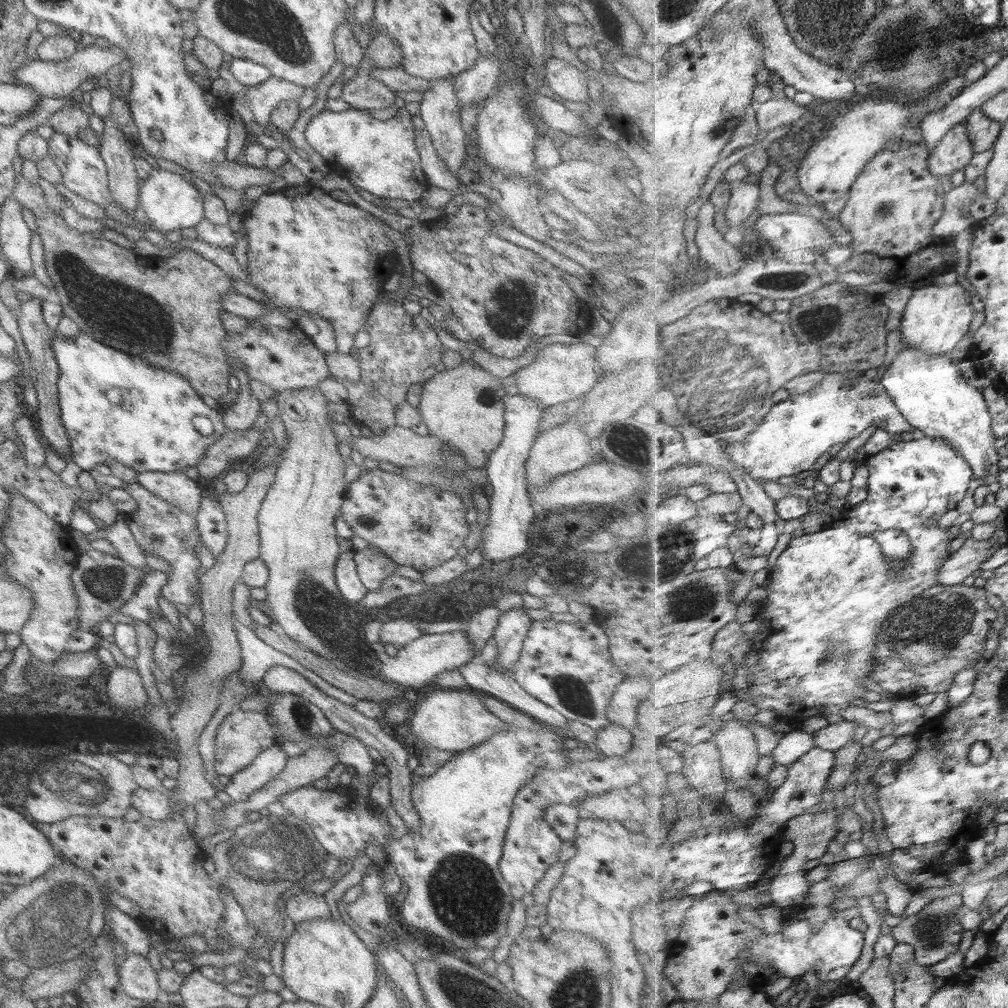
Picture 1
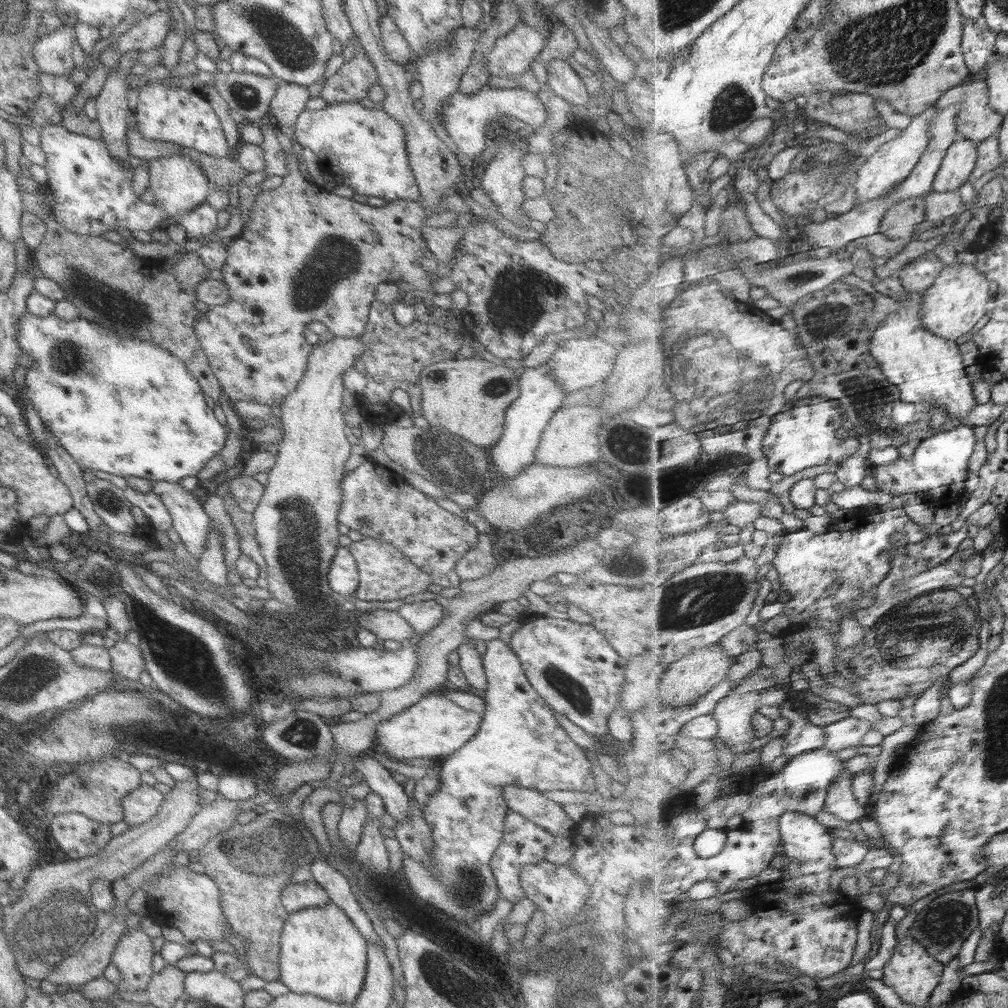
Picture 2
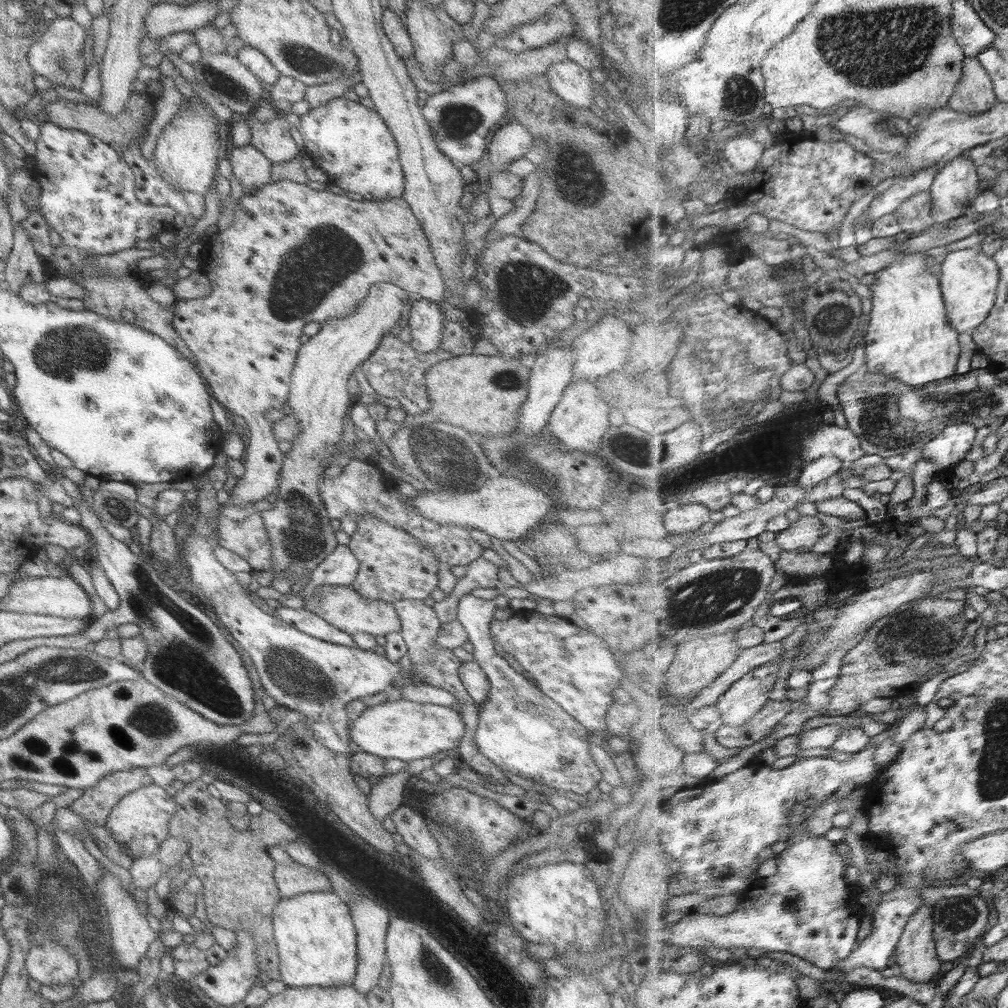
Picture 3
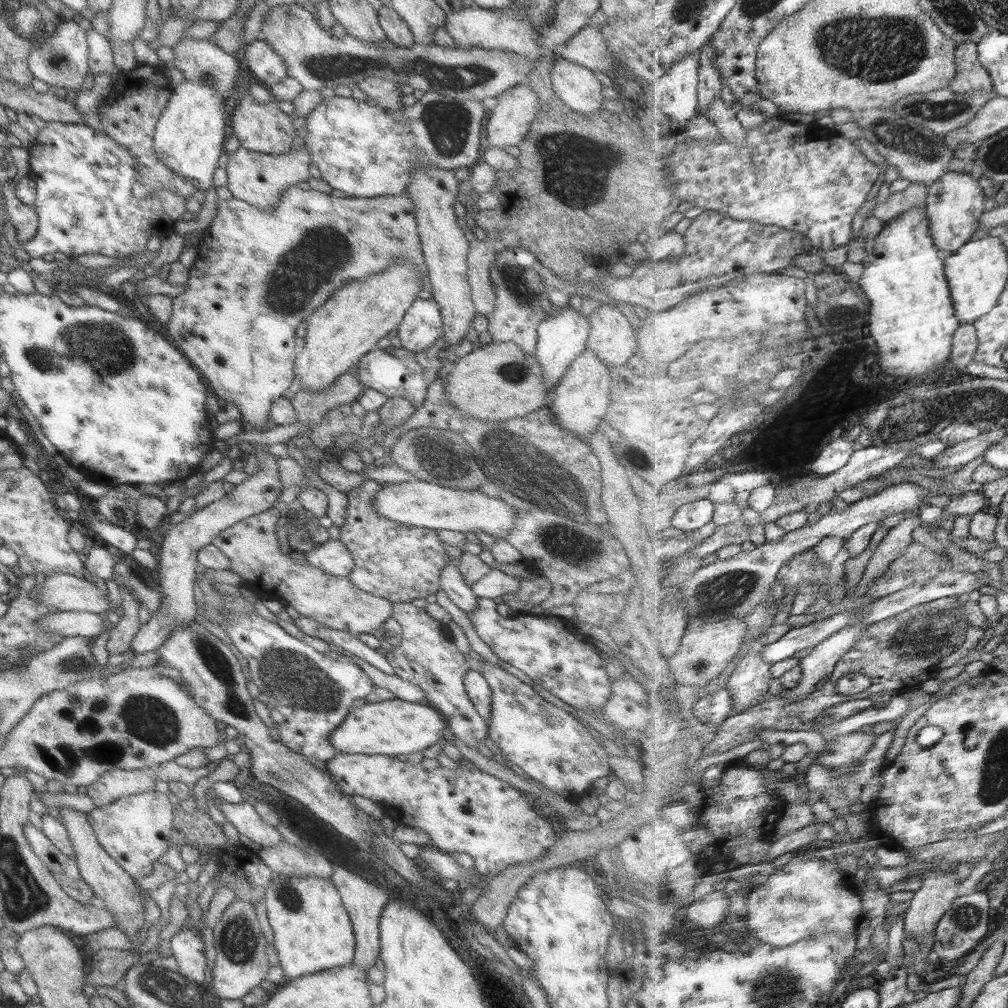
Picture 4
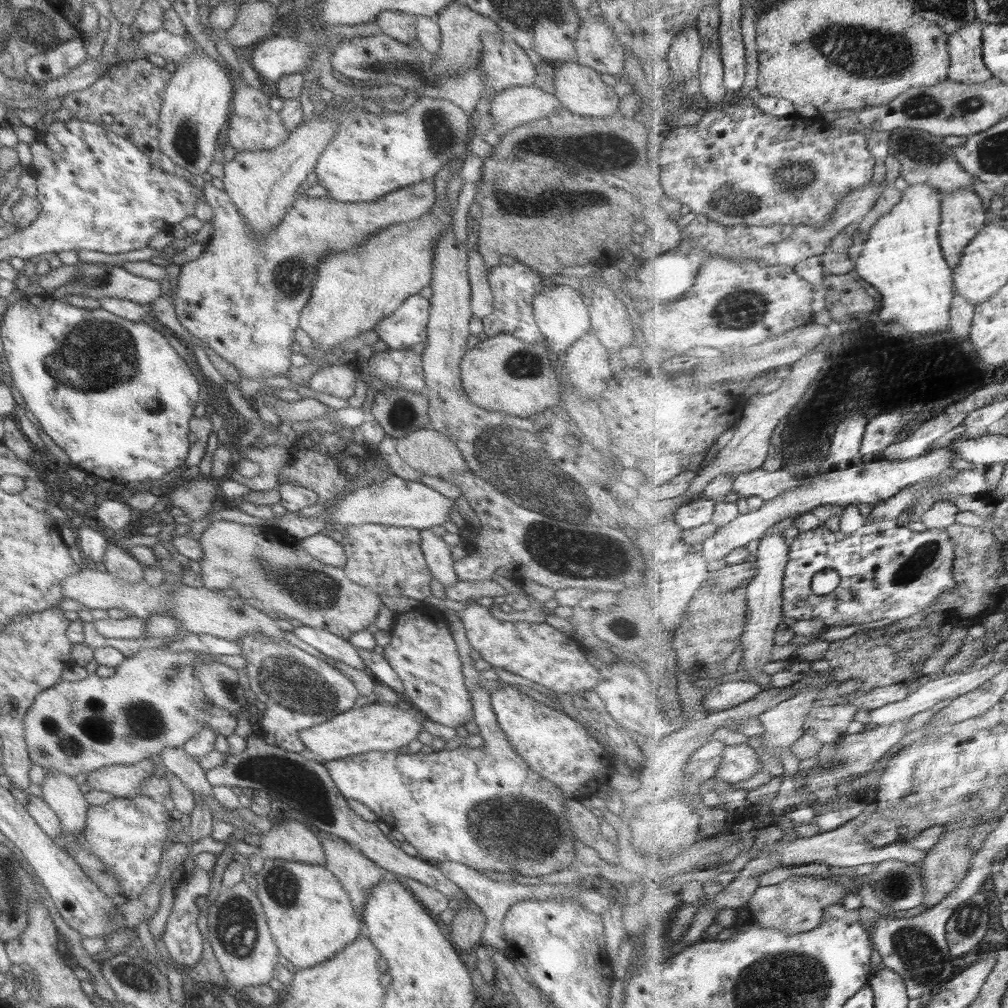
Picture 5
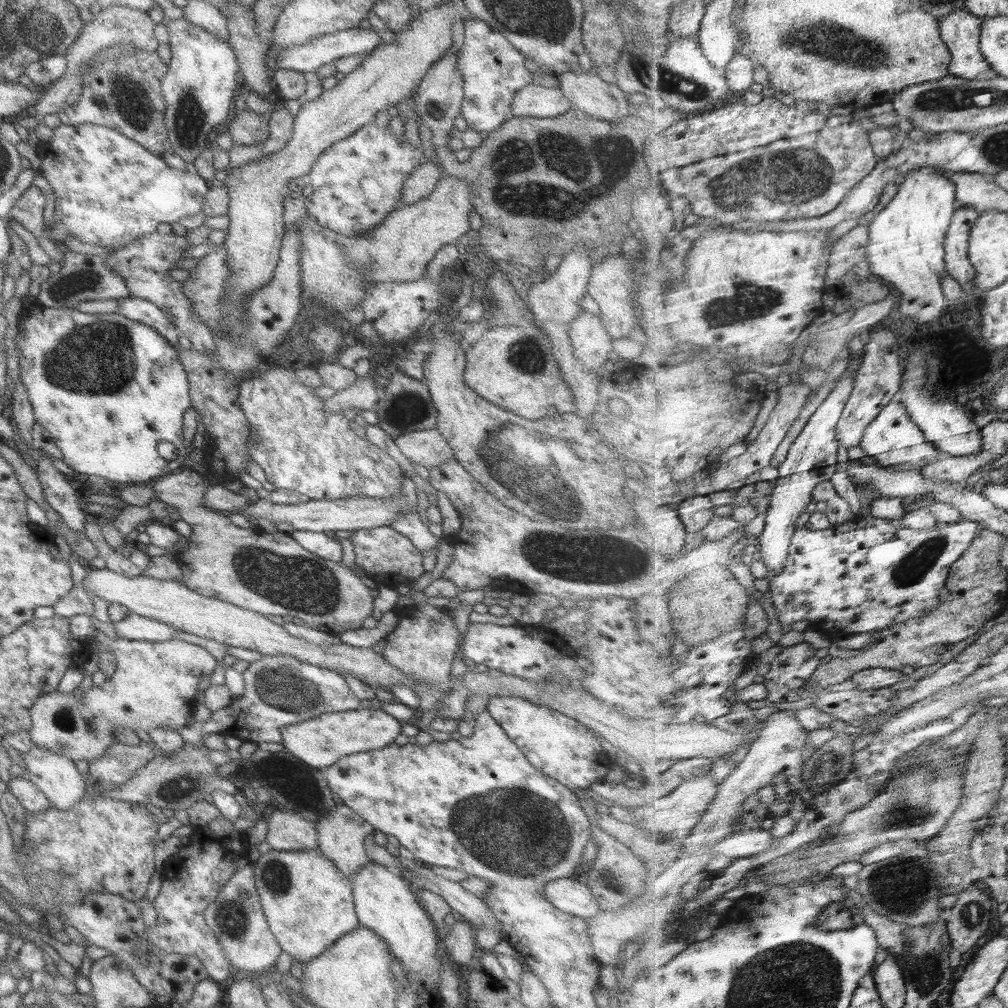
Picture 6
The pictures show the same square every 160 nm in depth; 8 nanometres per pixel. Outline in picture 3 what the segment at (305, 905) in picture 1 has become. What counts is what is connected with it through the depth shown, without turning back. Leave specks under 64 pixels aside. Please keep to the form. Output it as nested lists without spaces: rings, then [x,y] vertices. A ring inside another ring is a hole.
[[[294,861],[291,865],[282,865],[282,863],[275,865],[273,876],[281,899],[291,898],[296,894],[331,889],[331,883],[324,873],[309,866],[301,866]]]

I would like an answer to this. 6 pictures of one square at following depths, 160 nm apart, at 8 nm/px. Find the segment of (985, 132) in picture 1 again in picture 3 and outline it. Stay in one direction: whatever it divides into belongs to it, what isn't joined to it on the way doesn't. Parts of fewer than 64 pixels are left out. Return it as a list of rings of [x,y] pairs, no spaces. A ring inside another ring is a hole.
[[[966,57],[963,72],[963,79],[946,108],[969,115],[981,115],[993,109],[999,102],[995,84],[978,58]]]

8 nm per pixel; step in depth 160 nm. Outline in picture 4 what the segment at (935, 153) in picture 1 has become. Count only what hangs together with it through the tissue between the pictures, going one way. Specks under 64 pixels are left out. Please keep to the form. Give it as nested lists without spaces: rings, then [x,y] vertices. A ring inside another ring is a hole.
[[[949,172],[928,188],[926,215],[930,221],[931,236],[941,251],[957,253],[969,242],[973,232],[980,227],[987,197],[980,180],[965,172]]]

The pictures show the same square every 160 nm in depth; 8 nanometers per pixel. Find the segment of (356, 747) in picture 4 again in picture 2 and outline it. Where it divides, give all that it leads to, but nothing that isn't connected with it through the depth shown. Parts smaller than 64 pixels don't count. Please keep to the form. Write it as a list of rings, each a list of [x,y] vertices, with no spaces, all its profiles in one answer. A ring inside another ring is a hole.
[[[433,693],[420,698],[399,714],[385,718],[376,726],[377,746],[385,756],[395,761],[411,758],[438,759],[463,746],[478,729],[480,714],[465,710],[448,698]]]

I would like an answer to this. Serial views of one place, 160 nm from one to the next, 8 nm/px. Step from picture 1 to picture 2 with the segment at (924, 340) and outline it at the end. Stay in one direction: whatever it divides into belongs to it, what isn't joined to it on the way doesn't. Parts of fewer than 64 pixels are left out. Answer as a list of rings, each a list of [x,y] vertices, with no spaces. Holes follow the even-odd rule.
[[[959,262],[945,265],[931,288],[924,291],[923,323],[927,330],[941,338],[960,342],[985,321],[987,302],[993,300],[994,285],[977,266]]]

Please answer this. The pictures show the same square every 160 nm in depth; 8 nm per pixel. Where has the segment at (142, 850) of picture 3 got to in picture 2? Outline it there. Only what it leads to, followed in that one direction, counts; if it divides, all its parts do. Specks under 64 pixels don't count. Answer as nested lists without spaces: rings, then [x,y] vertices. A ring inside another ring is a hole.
[[[140,784],[121,799],[122,820],[131,827],[149,820],[161,808],[163,798],[154,787]]]

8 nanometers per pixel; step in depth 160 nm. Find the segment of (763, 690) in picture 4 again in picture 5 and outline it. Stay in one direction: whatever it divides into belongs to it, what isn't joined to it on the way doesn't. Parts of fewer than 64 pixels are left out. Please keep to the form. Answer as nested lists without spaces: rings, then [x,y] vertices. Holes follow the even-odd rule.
[[[777,530],[777,532],[771,531],[767,536],[765,536],[758,546],[757,557],[757,566],[759,568],[759,573],[753,577],[750,583],[747,585],[745,592],[748,596],[749,600],[749,612],[747,613],[747,620],[744,626],[745,632],[740,636],[740,641],[744,646],[744,657],[746,660],[746,669],[748,670],[749,677],[746,678],[747,682],[757,682],[757,677],[760,674],[765,673],[766,664],[769,664],[771,660],[771,652],[773,649],[776,649],[776,644],[774,641],[775,635],[777,634],[777,628],[779,628],[779,624],[783,622],[784,617],[784,608],[783,608],[783,590],[784,590],[784,580],[785,580],[785,569],[789,564],[789,554],[790,554],[790,546],[787,546],[787,540],[783,538],[781,532]]]

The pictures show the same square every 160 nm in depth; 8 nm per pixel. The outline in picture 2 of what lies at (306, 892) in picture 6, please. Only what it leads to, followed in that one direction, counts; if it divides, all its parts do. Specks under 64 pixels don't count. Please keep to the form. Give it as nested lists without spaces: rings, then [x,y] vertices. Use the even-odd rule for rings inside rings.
[[[334,904],[312,906],[289,912],[279,937],[278,980],[291,993],[309,994],[327,1002],[352,1005],[357,999],[366,969],[366,940],[359,934],[346,914]]]

